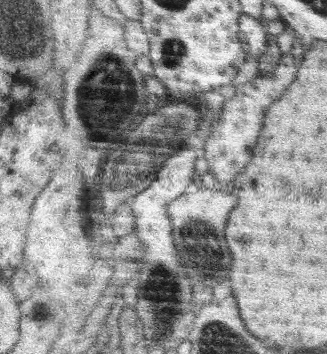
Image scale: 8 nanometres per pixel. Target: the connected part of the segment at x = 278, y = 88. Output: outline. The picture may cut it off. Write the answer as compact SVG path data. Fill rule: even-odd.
M284 53L280 65L269 74L261 74L259 78L249 84L239 85L239 92L226 103L222 112L222 119L217 123L212 134L204 143L203 156L209 163L208 172L217 179L221 188L235 182L239 174L245 172L245 168L251 164L255 148L259 144L259 136L265 128L265 116L267 110L283 98L283 94L291 88L291 84L297 80L299 64L291 53Z

